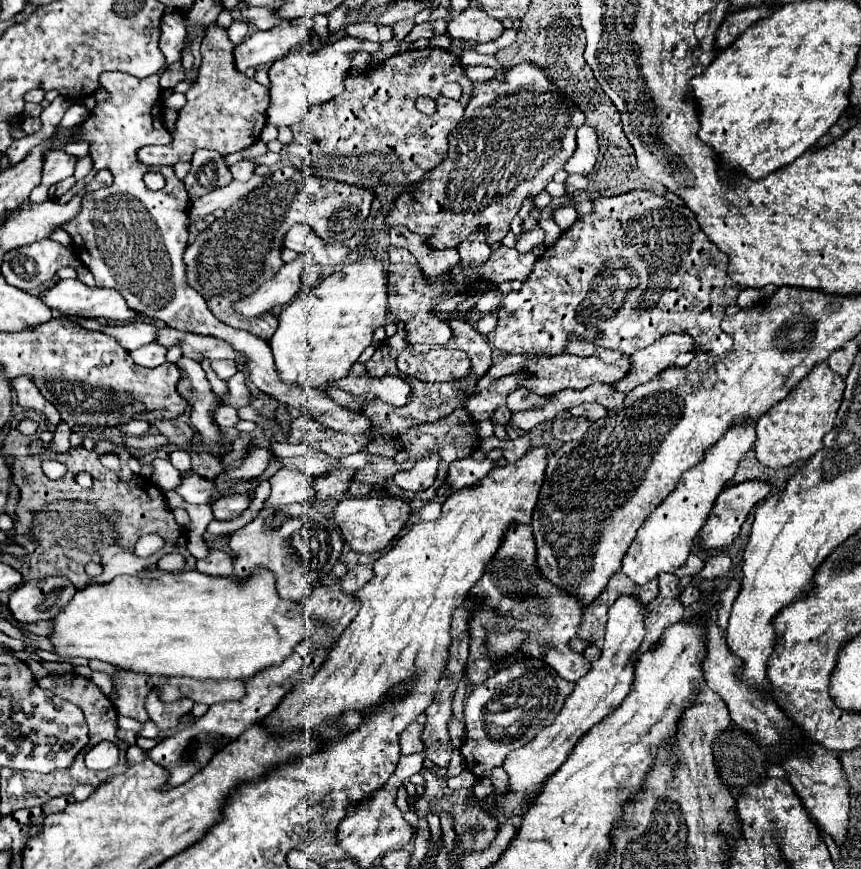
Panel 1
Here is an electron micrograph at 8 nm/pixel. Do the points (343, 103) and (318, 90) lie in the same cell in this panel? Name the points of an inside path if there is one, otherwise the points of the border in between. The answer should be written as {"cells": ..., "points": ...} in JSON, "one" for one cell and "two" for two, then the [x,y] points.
{"cells":"two","points":[[291,127],[303,122],[307,111],[312,106],[323,105],[323,103],[344,92],[344,82],[349,75]]}

